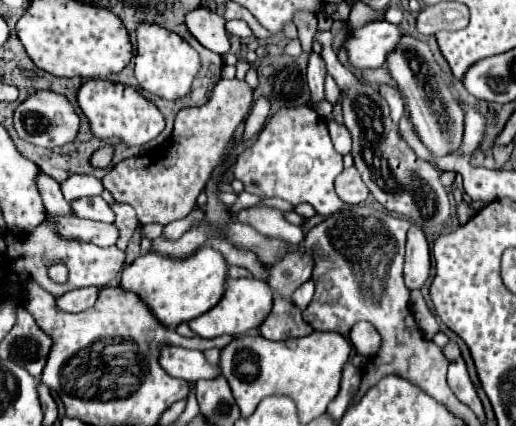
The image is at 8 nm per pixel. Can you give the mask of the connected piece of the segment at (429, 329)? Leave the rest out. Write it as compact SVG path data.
M420 291L412 293L412 311L414 311L414 317L416 317L422 333L426 335L426 339L432 339L438 333L438 321L434 317L434 313L428 309Z

